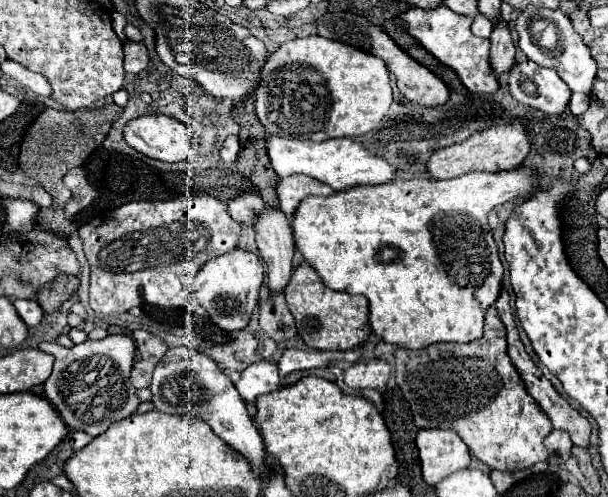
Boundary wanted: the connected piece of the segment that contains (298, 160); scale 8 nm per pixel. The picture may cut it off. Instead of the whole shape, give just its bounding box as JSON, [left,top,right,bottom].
[269,136,395,190]

